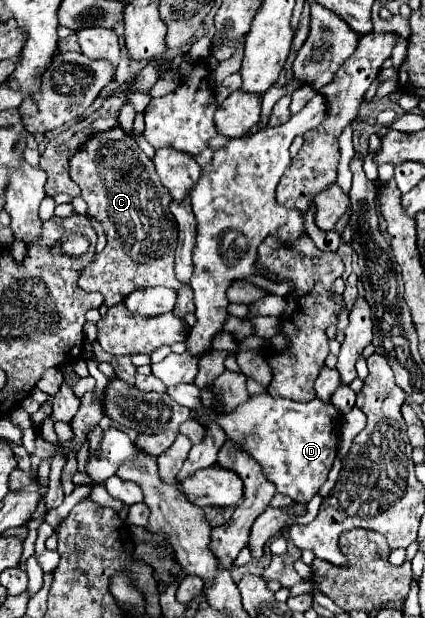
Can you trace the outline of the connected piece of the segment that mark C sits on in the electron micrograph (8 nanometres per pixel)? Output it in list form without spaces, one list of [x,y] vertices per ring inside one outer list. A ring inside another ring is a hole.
[[[121,128],[93,134],[93,138],[89,138],[89,142],[85,142],[85,146],[81,146],[73,158],[69,158],[69,176],[81,188],[81,198],[87,202],[89,214],[101,222],[107,236],[105,250],[95,256],[91,266],[85,266],[85,270],[81,270],[79,286],[89,292],[99,292],[105,298],[107,306],[123,302],[133,290],[165,286],[177,290],[175,314],[179,318],[183,318],[187,312],[193,312],[193,292],[187,284],[177,282],[173,270],[173,254],[177,248],[177,222],[173,222],[173,214],[169,212],[173,198],[169,196],[169,190],[165,190],[165,186],[159,182],[151,158],[145,156],[137,142],[129,138]]]

